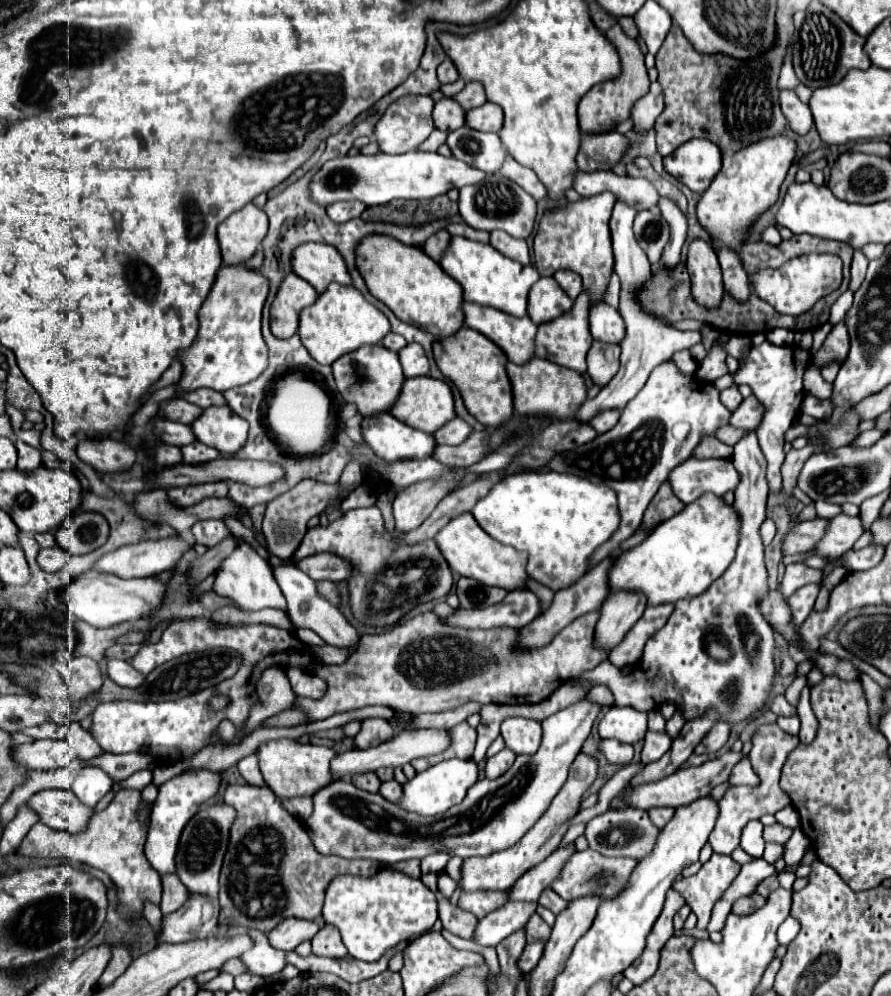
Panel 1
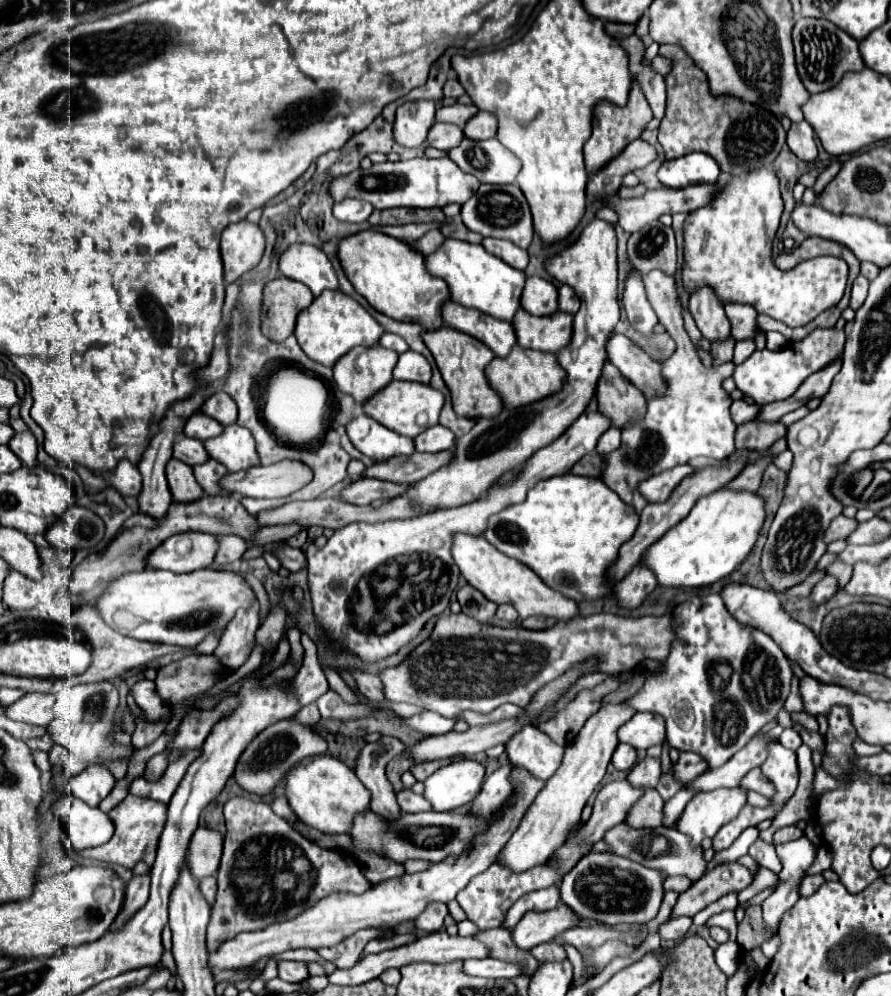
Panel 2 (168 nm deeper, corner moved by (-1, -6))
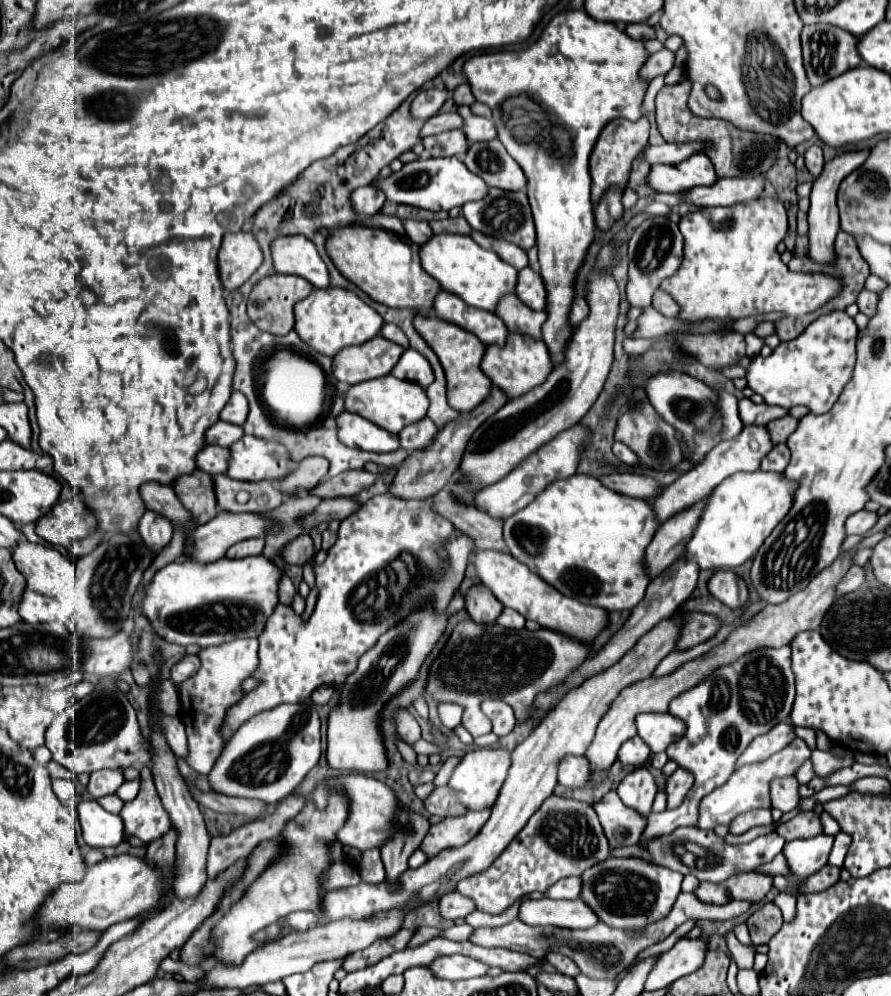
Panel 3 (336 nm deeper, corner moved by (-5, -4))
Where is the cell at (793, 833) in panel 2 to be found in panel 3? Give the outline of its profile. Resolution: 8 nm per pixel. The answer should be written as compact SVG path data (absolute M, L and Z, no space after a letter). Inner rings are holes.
M813 810L797 814L793 820L781 824L777 828L777 834L781 834L785 840L795 840L795 838L811 838L823 832L821 816Z

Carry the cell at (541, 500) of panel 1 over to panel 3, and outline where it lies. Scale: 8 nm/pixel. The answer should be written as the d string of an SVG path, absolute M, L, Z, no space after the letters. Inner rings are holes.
M573 474L571 478L567 480L557 480L553 482L551 486L547 486L529 506L525 506L523 510L519 510L517 514L509 516L505 520L505 528L503 528L503 536L505 536L505 542L507 542L507 548L511 552L511 556L515 556L519 562L523 562L525 566L529 566L535 574L539 574L547 584L551 584L553 588L557 588L561 594L569 596L569 598L575 598L583 604L589 604L589 606L599 606L599 608L605 608L609 612L615 612L615 610L633 610L645 596L645 588L649 584L649 578L645 578L645 568L641 566L641 558L645 558L645 546L651 542L653 534L657 532L657 522L653 522L653 510L649 510L649 504L643 500L643 498L629 498L629 496L623 496L623 494L617 494L609 488L605 488L597 478L593 476L585 476L585 474Z

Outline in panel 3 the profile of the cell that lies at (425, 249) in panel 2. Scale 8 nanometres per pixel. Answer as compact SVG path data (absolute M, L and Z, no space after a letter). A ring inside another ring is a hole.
M401 220L401 224L405 226L405 232L407 232L407 238L411 240L411 242L415 242L415 244L425 244L431 236L433 236L433 232L431 232L431 228L429 228L429 224L427 222L417 222L417 220Z

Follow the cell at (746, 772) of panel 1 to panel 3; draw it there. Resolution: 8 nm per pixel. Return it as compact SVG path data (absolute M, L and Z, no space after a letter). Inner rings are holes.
M777 778L771 782L773 808L779 808L781 812L789 812L799 804L799 800L801 800L801 796L799 796L797 778Z

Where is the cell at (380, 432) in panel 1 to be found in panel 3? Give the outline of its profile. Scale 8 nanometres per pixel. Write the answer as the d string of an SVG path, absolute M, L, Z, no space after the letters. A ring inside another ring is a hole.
M343 410L335 420L337 420L337 436L341 444L349 448L359 448L367 452L393 452L399 448L399 440L395 438L395 434L385 432L383 428L371 424L359 414Z

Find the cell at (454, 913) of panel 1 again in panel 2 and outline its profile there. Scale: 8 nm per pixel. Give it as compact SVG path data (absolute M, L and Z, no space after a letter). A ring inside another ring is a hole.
M493 928L493 930L481 930L475 940L481 940L487 948L489 954L497 960L505 960L505 962L519 962L525 966L527 974L535 972L535 968L539 966L539 962L529 954L529 952L521 952L515 948L511 932L505 932L503 928Z

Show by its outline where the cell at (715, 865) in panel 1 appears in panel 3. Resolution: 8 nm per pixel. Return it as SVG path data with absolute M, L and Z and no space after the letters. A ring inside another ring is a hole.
M733 932L727 934L727 944L729 944L729 952L733 956L733 960L737 962L739 968L753 968L753 962L755 962L755 948L753 946L745 946L741 944Z

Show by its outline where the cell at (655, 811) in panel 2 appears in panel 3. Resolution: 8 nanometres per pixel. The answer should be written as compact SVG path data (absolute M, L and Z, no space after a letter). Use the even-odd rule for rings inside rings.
M615 790L605 794L601 802L593 804L593 808L601 820L611 848L633 846L639 842L645 830L645 818L635 810L627 808L615 794Z

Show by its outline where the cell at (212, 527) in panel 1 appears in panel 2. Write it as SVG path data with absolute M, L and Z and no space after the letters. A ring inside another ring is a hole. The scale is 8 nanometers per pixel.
M217 536L217 540L219 540L219 550L215 554L215 564L219 566L239 560L247 550L247 544L245 540L241 540L241 536Z

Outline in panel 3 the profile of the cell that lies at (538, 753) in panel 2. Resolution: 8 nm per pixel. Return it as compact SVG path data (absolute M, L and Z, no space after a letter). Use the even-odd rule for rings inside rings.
M567 756L559 764L559 784L565 788L587 788L595 778L585 756Z

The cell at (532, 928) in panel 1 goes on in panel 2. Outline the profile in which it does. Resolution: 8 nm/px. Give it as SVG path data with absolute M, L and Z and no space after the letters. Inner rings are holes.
M555 942L537 944L537 946L531 950L531 954L533 954L539 962L551 962L551 960L565 960L565 958L567 958L565 950L563 950L559 944L555 944Z

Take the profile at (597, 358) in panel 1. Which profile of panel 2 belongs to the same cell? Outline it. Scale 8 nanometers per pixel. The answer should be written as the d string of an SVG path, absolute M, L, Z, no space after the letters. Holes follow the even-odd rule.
M607 360L601 372L601 378L597 382L597 402L605 416L611 418L611 424L617 428L623 428L627 420L635 420L645 412L645 396L613 368L613 364Z

